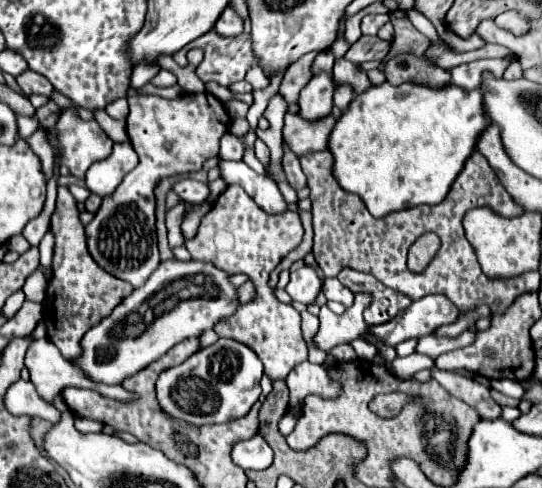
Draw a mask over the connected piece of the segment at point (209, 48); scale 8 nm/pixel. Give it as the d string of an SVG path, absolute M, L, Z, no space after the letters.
M211 29L209 33L201 35L199 39L191 41L189 45L185 45L185 49L179 49L179 51L173 55L175 63L177 63L179 67L187 67L187 51L191 51L191 49L195 49L195 47L203 49L203 61L201 61L201 63L197 65L197 69L195 69L197 77L199 77L203 83L207 83L207 81L217 81L219 85L231 85L231 83L235 83L235 81L241 81L241 79L245 77L245 73L249 71L249 67L257 67L257 65L259 65L255 53L253 53L253 49L251 49L251 37L249 37L249 33L241 33L241 35L237 35L237 37L221 37L221 35L213 33L213 29Z

